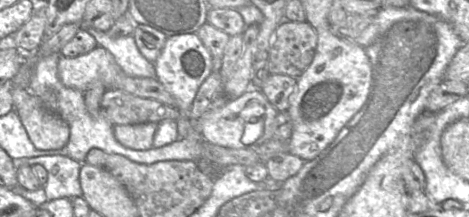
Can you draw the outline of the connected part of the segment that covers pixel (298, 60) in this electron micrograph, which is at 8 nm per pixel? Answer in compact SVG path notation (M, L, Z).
M283 22L276 28L268 58L269 75L298 79L311 64L318 36L307 22Z

